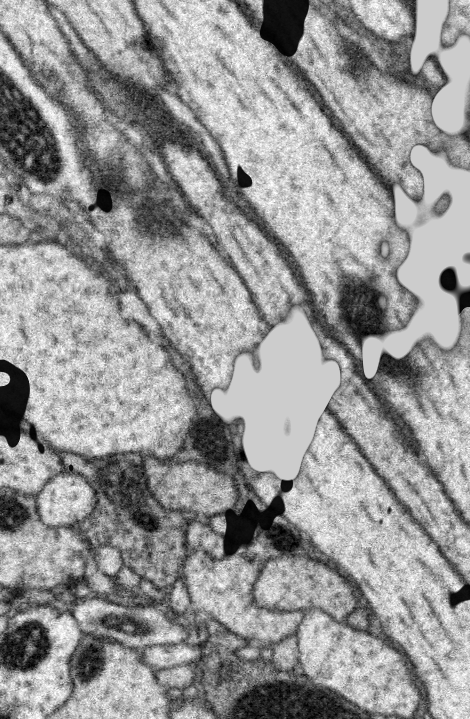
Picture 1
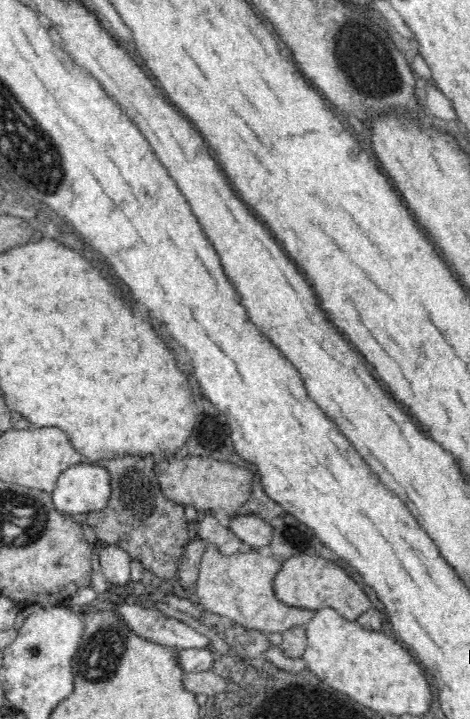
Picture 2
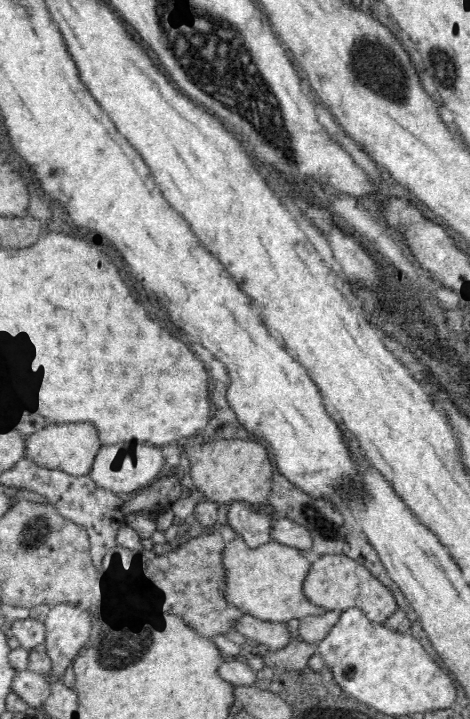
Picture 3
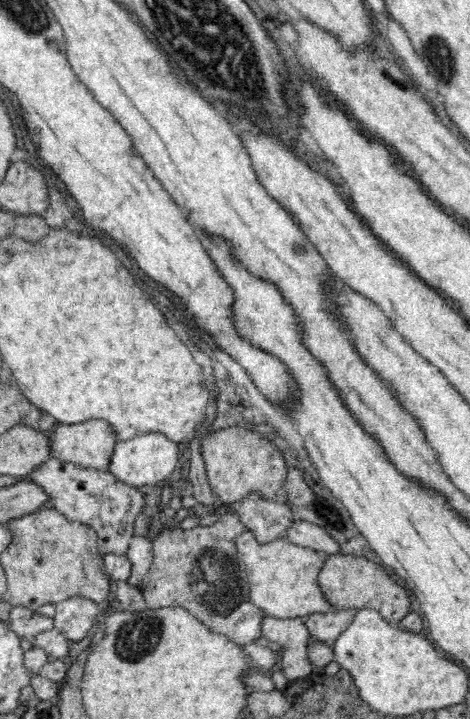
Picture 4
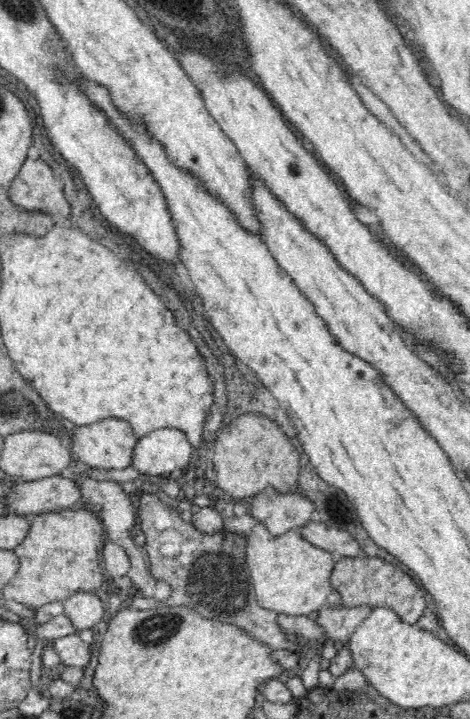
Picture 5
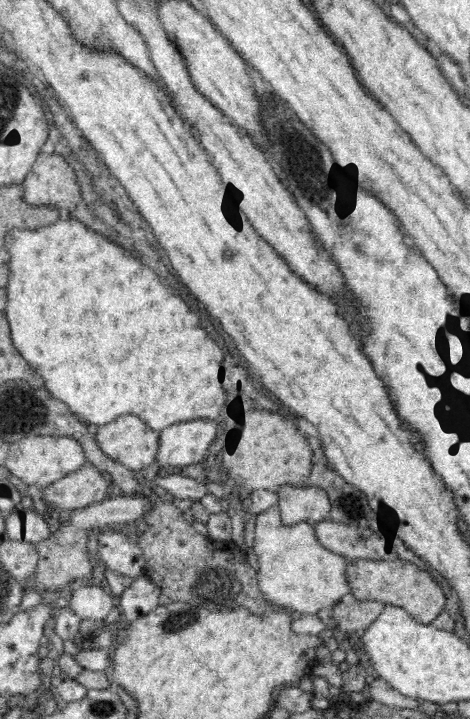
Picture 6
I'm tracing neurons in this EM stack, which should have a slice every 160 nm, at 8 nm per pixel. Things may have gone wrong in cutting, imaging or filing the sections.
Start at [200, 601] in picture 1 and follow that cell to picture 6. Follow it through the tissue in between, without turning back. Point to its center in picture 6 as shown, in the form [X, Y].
[296, 572]

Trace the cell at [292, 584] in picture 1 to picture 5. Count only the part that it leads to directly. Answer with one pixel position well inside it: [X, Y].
[363, 581]

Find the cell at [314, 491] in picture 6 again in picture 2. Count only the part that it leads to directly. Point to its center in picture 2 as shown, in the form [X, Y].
[212, 529]

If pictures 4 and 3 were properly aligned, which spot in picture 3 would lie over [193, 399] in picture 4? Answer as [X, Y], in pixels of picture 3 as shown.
[193, 399]

